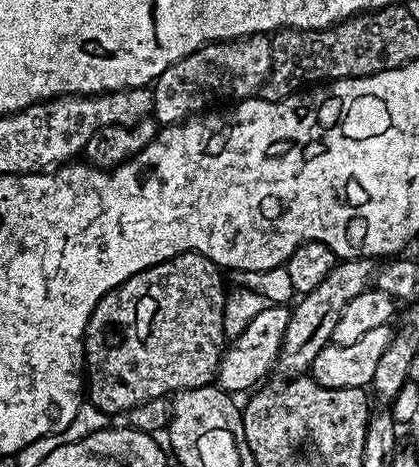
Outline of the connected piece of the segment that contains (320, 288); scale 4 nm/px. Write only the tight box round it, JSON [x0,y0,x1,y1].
[277,258,377,376]

